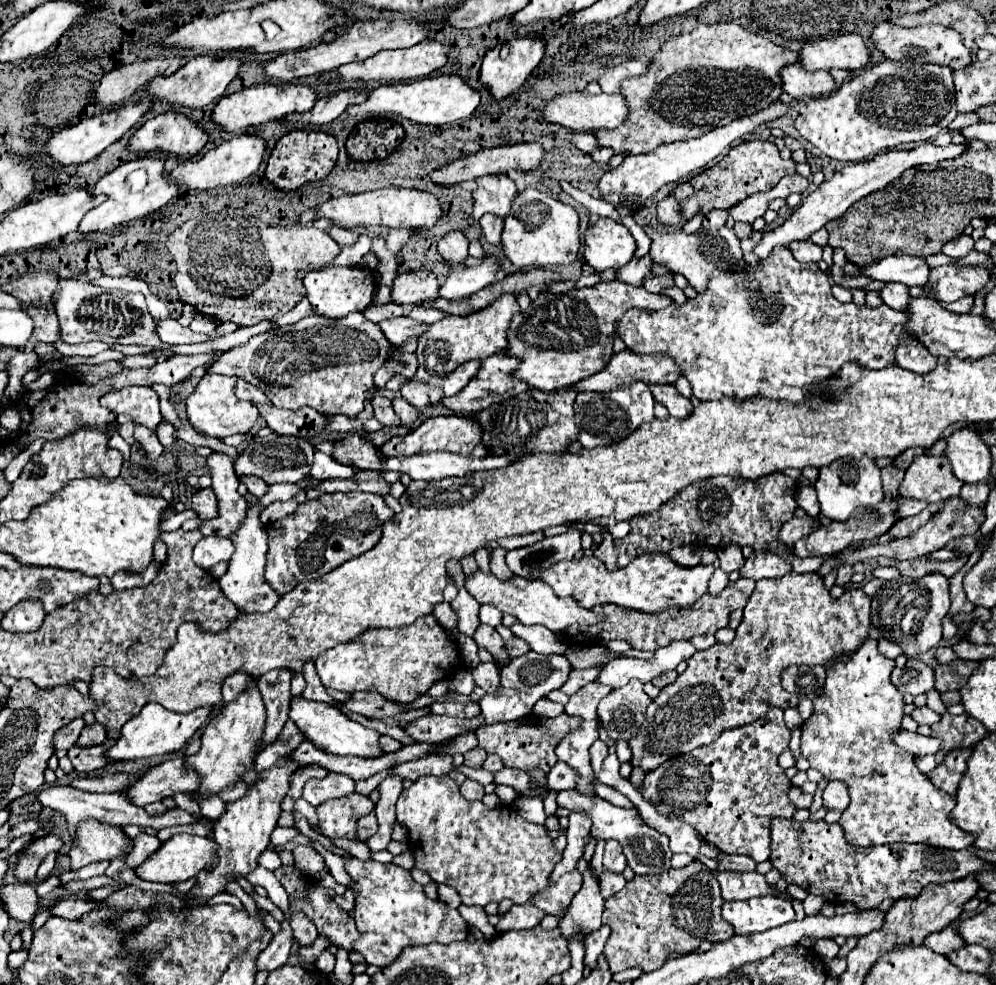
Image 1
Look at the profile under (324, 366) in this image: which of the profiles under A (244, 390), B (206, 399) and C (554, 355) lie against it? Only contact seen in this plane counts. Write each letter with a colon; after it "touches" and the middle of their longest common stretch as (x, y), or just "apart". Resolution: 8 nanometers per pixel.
A: touches (256, 387)
B: touches (222, 374)
C: apart

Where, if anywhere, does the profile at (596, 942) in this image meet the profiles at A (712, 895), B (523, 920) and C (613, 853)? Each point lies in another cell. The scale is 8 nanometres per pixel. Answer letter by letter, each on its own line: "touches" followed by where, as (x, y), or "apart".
A: touches (608, 936)
B: apart
C: apart

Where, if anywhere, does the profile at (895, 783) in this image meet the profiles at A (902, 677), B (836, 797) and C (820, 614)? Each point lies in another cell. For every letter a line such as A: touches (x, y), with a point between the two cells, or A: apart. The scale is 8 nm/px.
A: touches (894, 684)
B: touches (847, 790)
C: touches (845, 653)

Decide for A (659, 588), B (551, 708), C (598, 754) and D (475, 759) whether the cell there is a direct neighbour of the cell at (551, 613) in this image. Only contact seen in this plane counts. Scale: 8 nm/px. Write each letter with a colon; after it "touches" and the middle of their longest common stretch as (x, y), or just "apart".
A: touches (560, 596)
B: apart
C: apart
D: apart

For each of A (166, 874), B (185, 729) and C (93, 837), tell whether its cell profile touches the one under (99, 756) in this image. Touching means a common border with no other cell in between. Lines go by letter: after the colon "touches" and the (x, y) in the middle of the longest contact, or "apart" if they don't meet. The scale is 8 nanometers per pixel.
A: apart
B: touches (109, 748)
C: apart

